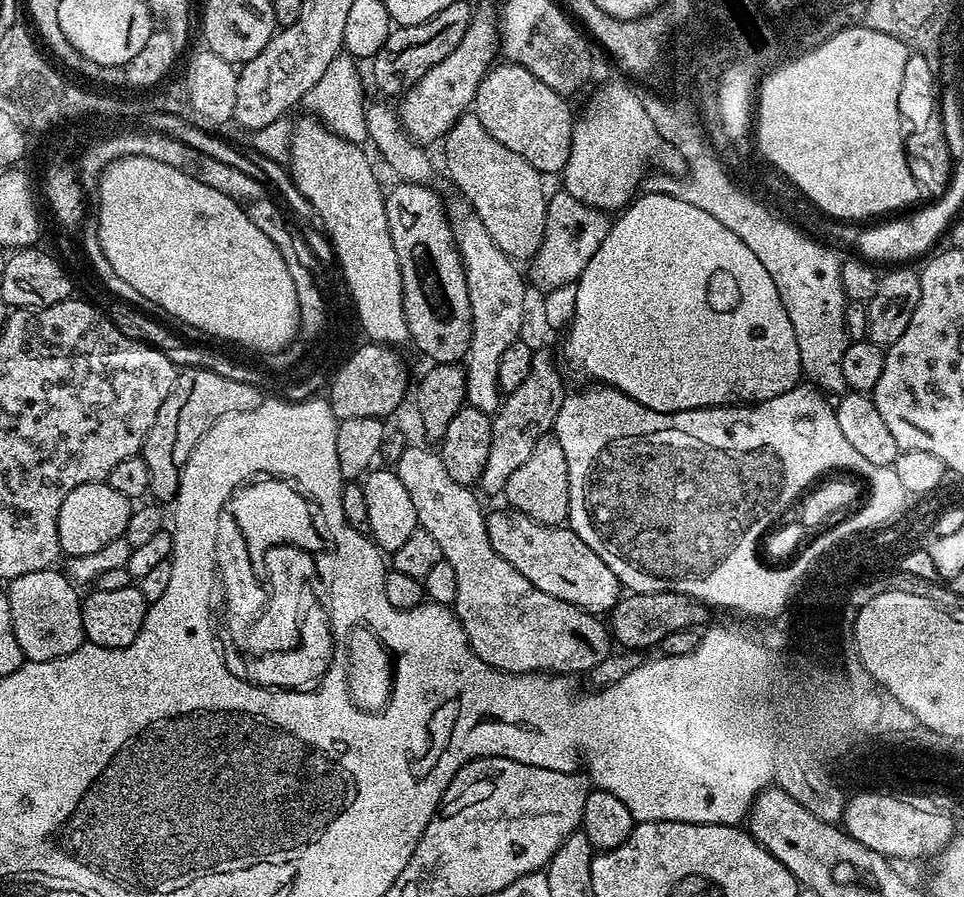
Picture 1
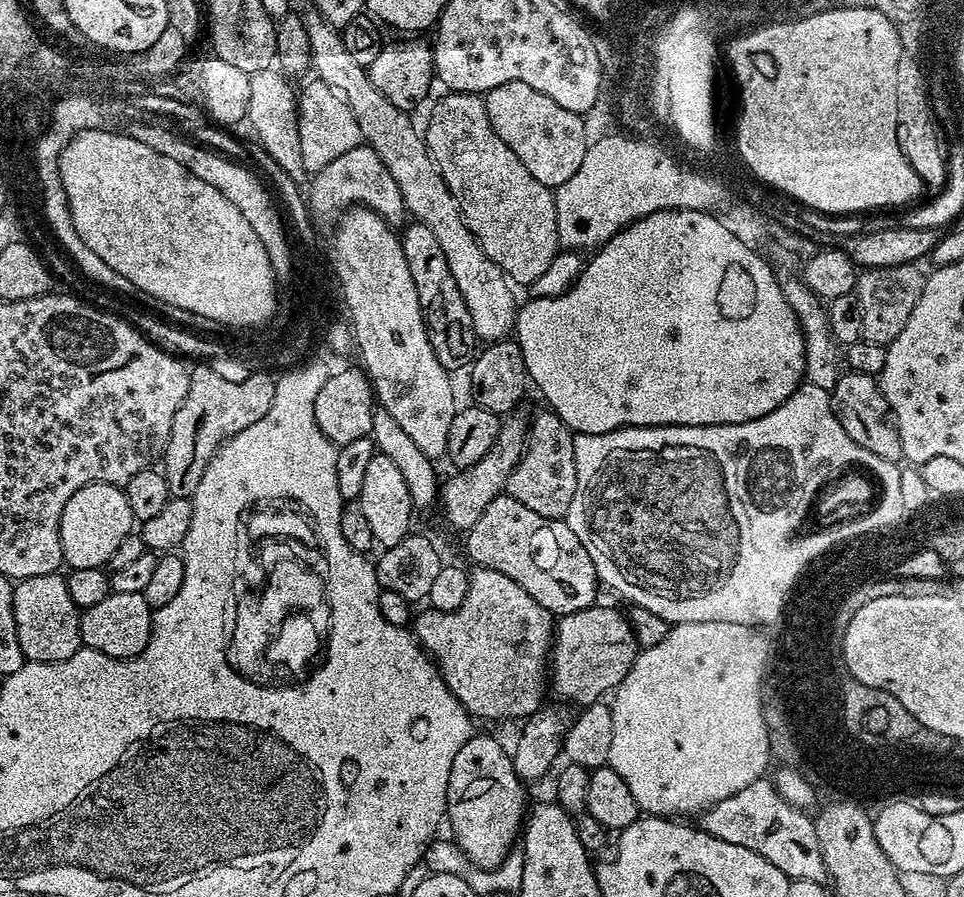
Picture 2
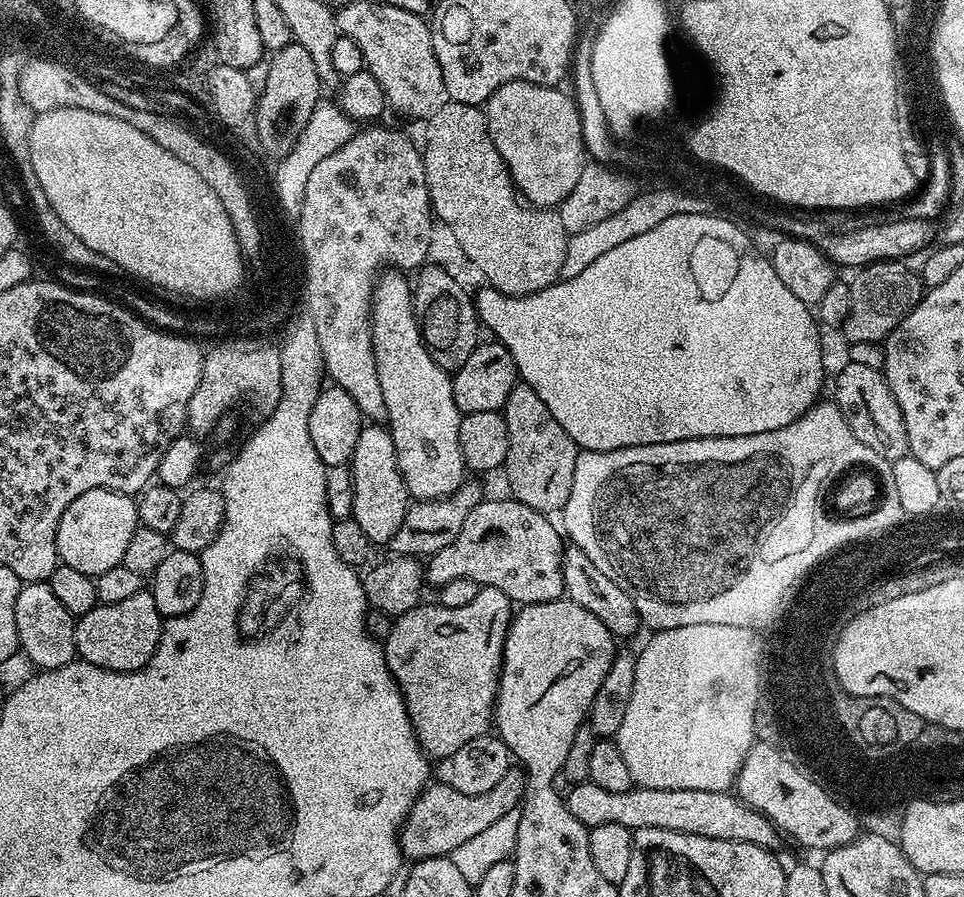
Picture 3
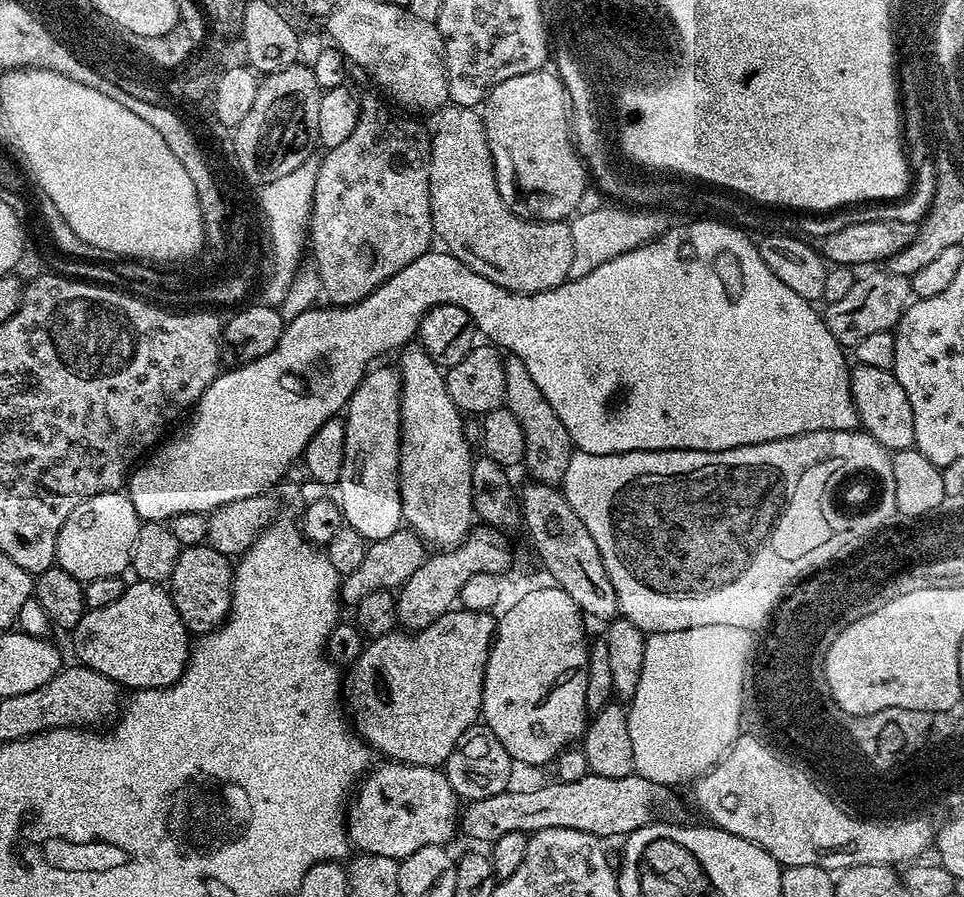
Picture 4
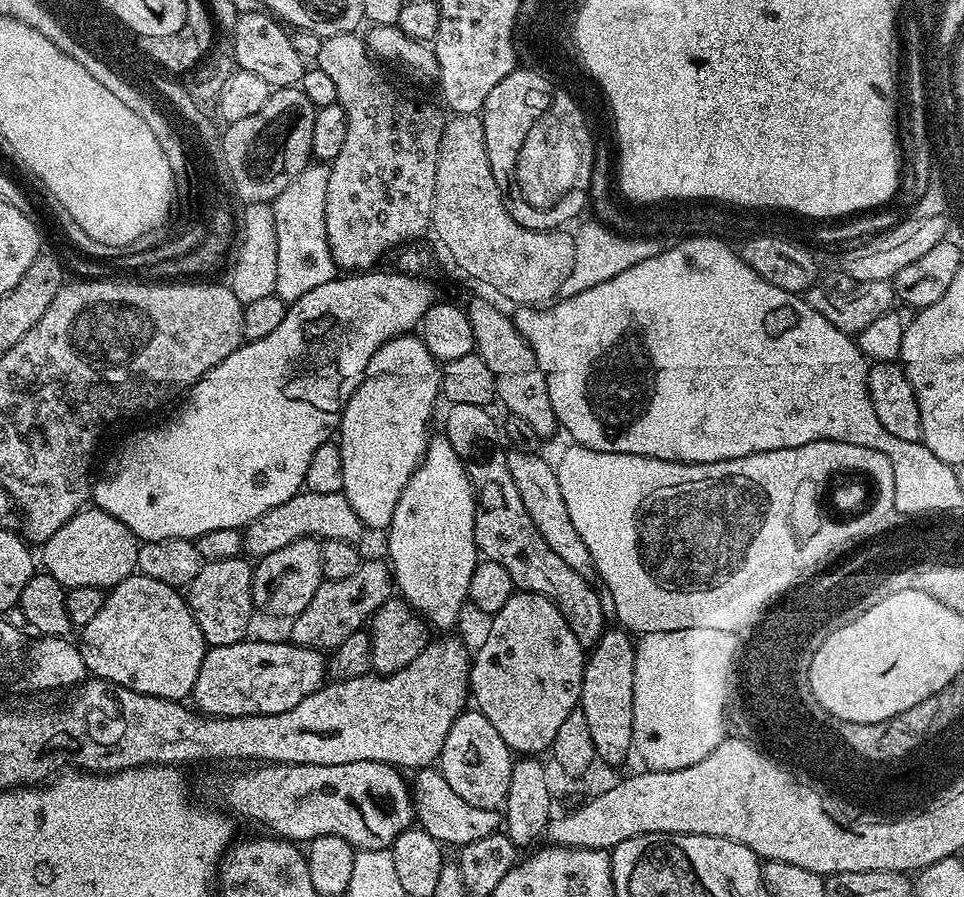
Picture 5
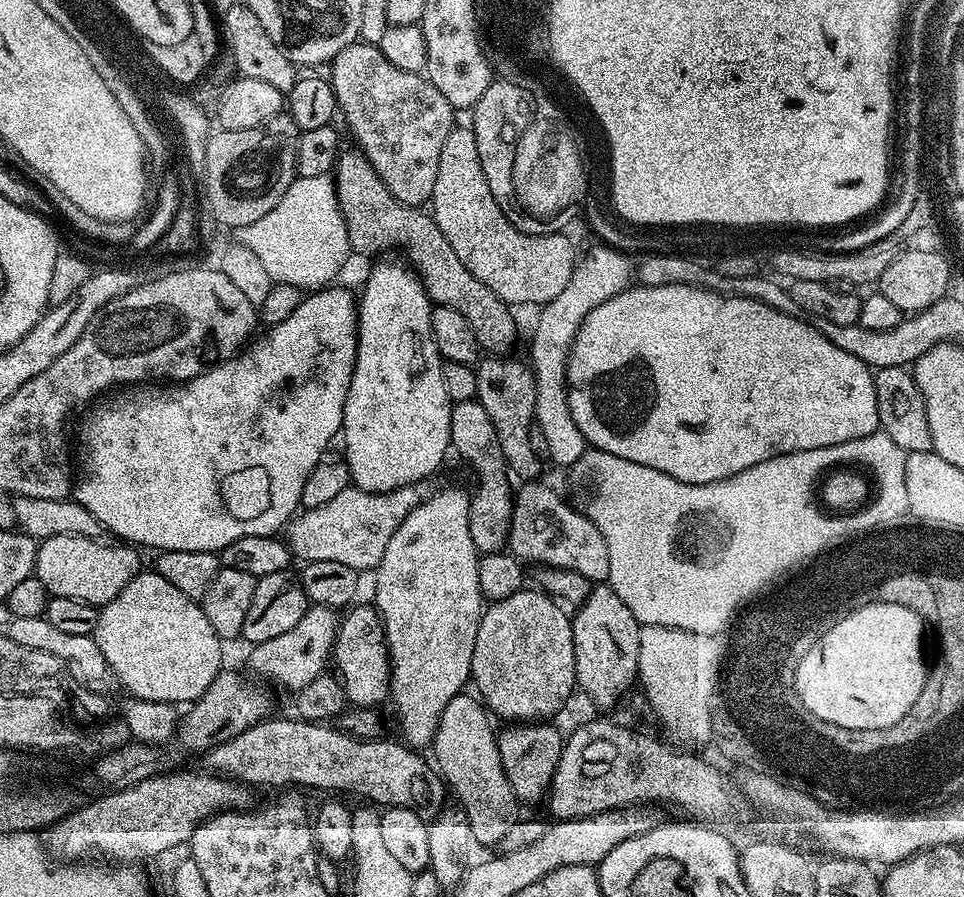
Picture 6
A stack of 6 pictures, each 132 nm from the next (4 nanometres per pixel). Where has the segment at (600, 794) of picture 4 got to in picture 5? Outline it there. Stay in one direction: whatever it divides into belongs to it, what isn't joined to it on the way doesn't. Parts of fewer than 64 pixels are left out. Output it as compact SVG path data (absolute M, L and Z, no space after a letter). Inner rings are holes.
M435 767L419 769L413 776L416 777L411 777L410 787L414 797L415 823L440 845L463 846L477 838L486 838L486 834L494 834L501 827L502 816L497 809L470 806L470 802L465 802Z

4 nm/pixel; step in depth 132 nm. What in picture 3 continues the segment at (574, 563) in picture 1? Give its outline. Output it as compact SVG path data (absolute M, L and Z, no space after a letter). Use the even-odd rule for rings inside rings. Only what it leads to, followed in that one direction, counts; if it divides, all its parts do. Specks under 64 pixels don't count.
M505 498L505 500L481 499L470 515L466 517L462 530L458 530L458 538L450 542L450 546L442 546L426 560L426 580L429 585L443 586L446 582L454 582L454 578L470 578L485 588L497 588L506 594L508 599L517 605L550 602L564 596L564 550L565 537L561 529L551 524L549 517L543 512L534 510L522 502Z

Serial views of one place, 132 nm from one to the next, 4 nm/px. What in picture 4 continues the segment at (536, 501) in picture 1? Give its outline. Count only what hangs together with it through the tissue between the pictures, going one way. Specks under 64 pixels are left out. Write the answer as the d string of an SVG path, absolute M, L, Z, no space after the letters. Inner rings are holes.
M509 355L504 360L506 370L506 407L518 422L522 422L522 434L526 434L526 450L524 451L523 467L533 481L538 484L559 485L566 474L566 466L570 466L570 458L574 451L574 445L570 434L566 434L566 426L554 414L554 406L546 402L546 394L538 390L534 378L530 378L530 370L514 355Z

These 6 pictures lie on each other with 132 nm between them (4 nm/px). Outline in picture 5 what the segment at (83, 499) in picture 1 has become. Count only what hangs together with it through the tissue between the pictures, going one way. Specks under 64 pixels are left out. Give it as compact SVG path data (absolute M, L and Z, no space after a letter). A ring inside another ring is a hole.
M85 506L73 514L42 546L43 571L49 572L65 590L94 586L110 590L136 572L141 541L118 518L95 506Z

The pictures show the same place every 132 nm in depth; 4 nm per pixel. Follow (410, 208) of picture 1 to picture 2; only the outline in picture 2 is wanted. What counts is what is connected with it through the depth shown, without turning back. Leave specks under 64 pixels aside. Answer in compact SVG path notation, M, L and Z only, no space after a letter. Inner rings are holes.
M419 222L410 224L403 229L405 232L400 236L400 245L406 254L406 266L410 266L414 286L418 290L424 325L428 328L428 341L444 368L467 369L478 352L478 337L470 322L470 310L462 298L462 290L458 290L458 282L454 282L454 274L450 274L450 265L446 262L446 254L442 254L442 246L438 246L438 238L430 234L426 225Z

